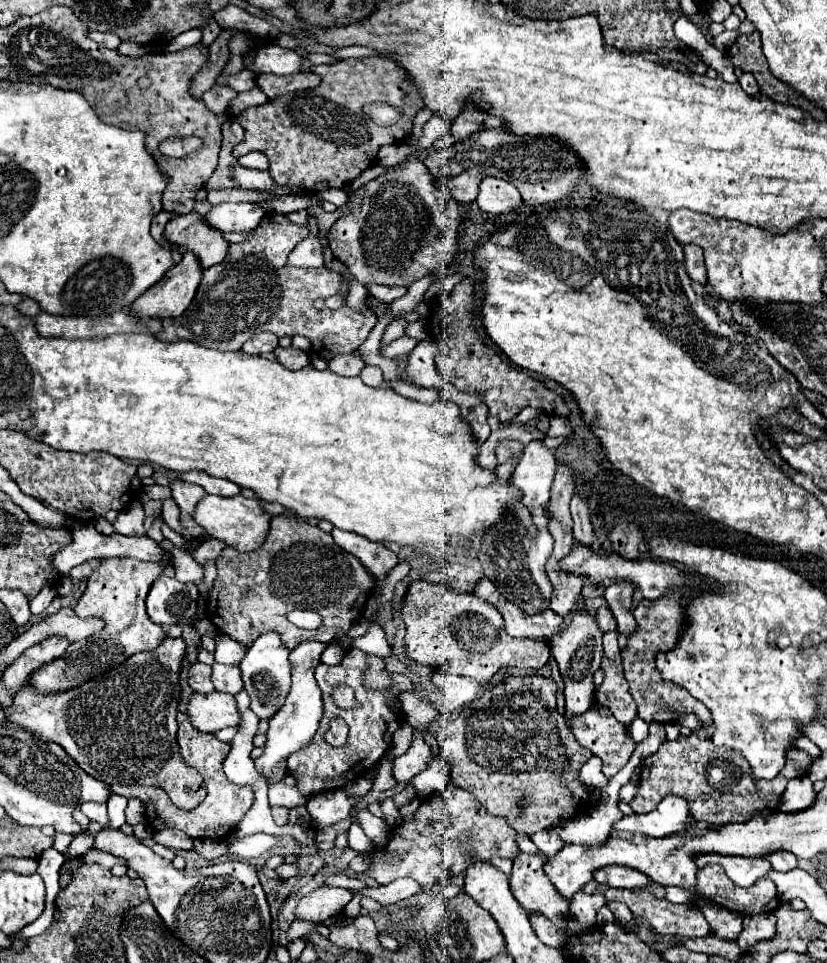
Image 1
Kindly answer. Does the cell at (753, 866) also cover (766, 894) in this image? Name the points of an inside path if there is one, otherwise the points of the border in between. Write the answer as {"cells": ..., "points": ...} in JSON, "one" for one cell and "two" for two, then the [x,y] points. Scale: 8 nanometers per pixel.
{"cells":"two","points":[[698,870],[712,864],[720,865],[726,876],[739,887],[750,887],[755,881],[764,878]]}

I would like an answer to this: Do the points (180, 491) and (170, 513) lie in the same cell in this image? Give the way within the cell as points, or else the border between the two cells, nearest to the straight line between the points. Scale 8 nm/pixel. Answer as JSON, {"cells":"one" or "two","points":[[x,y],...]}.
{"cells":"two","points":[[168,496],[170,498],[173,498],[175,500],[175,503],[177,503],[177,505],[179,506],[179,523]]}

